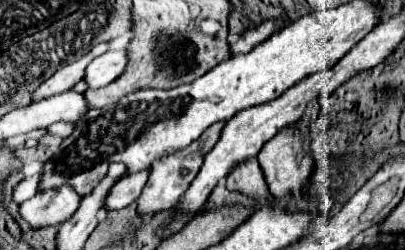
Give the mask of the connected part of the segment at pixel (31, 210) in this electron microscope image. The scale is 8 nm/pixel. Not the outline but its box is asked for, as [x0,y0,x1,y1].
[21,186,81,228]

